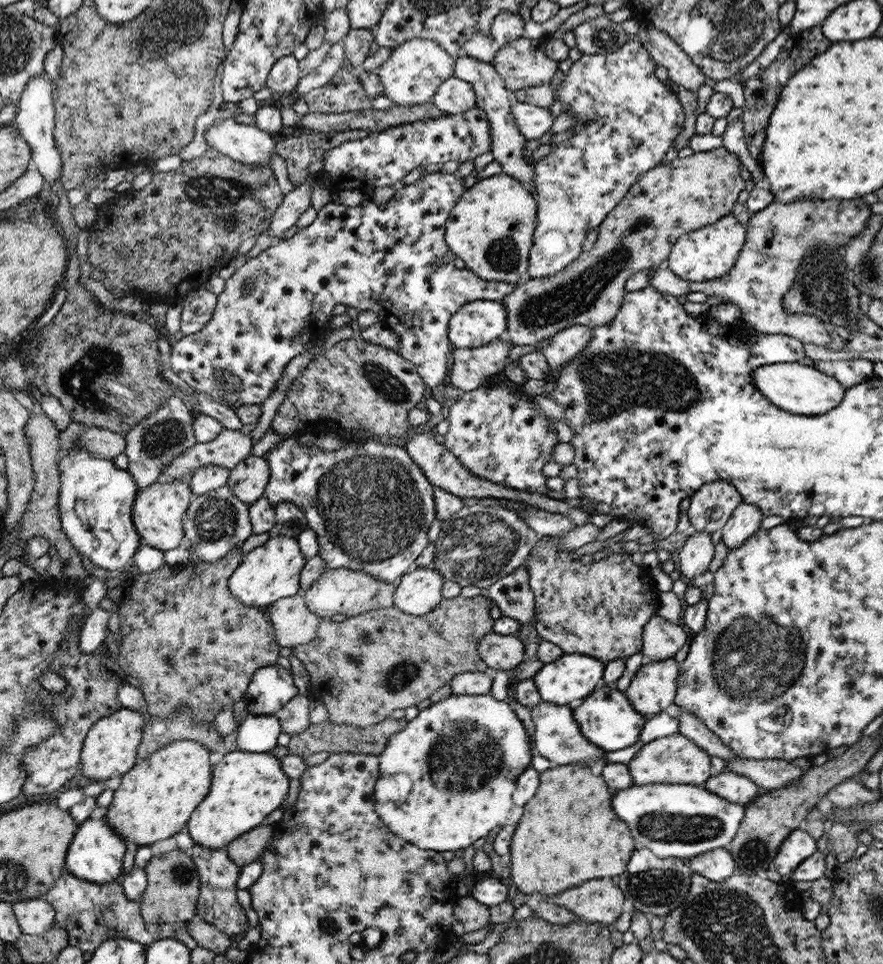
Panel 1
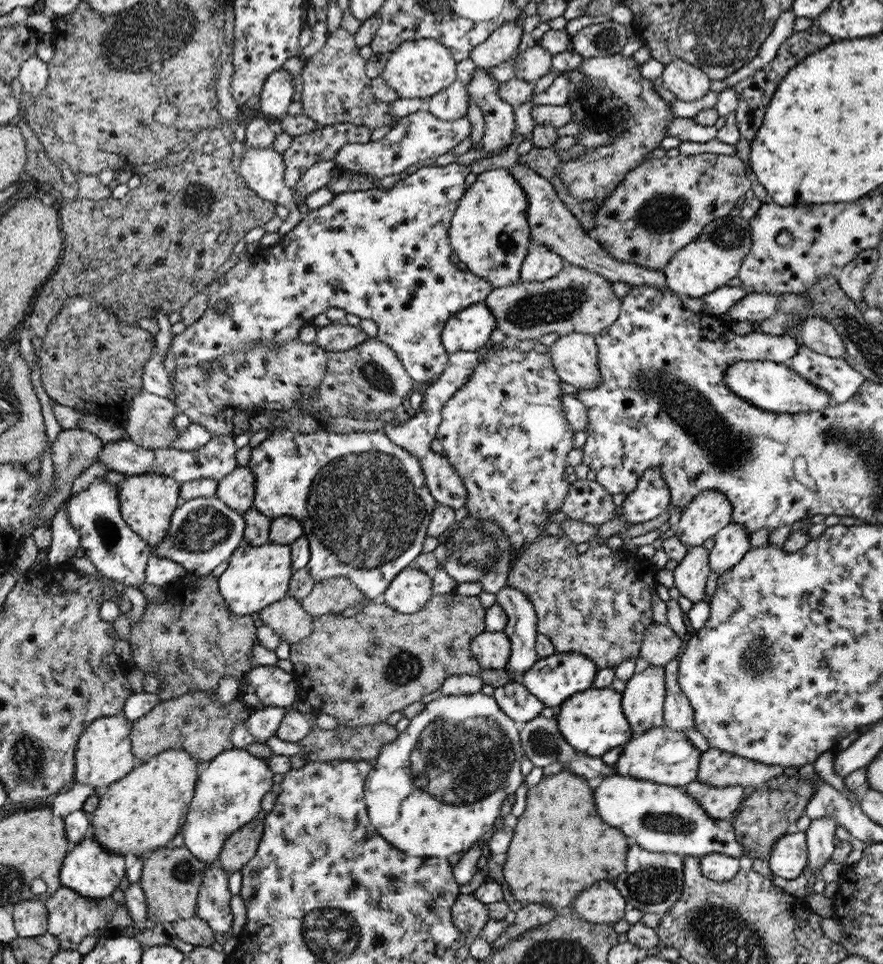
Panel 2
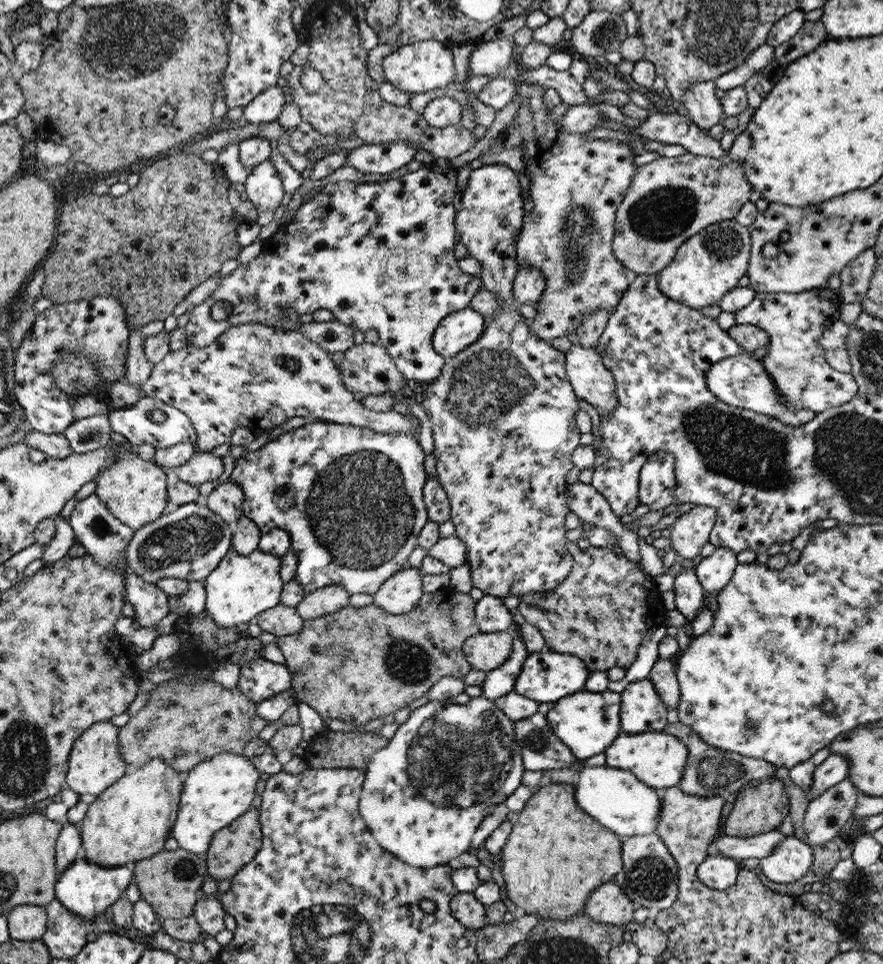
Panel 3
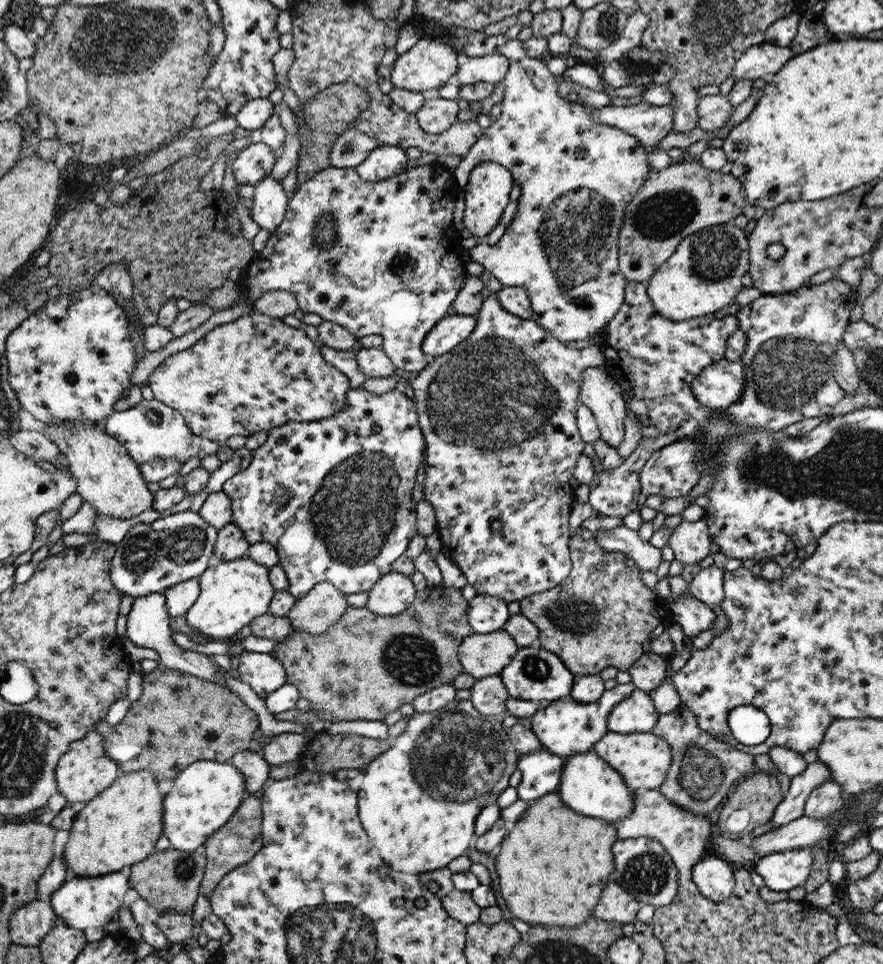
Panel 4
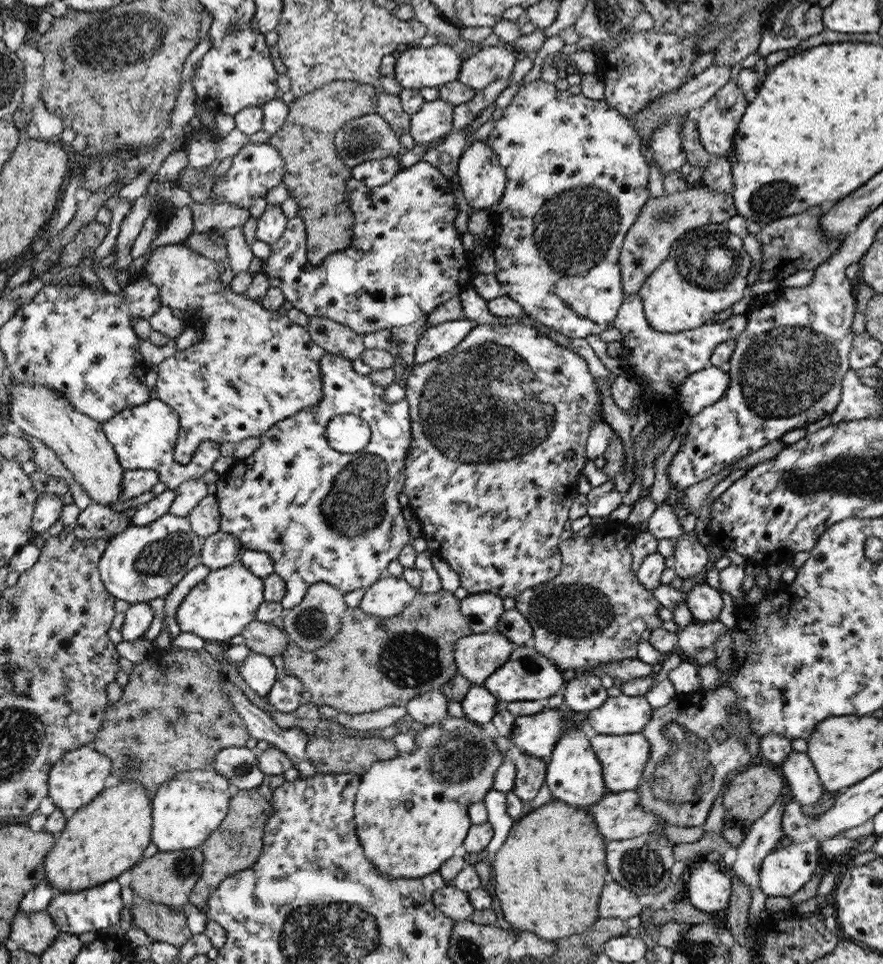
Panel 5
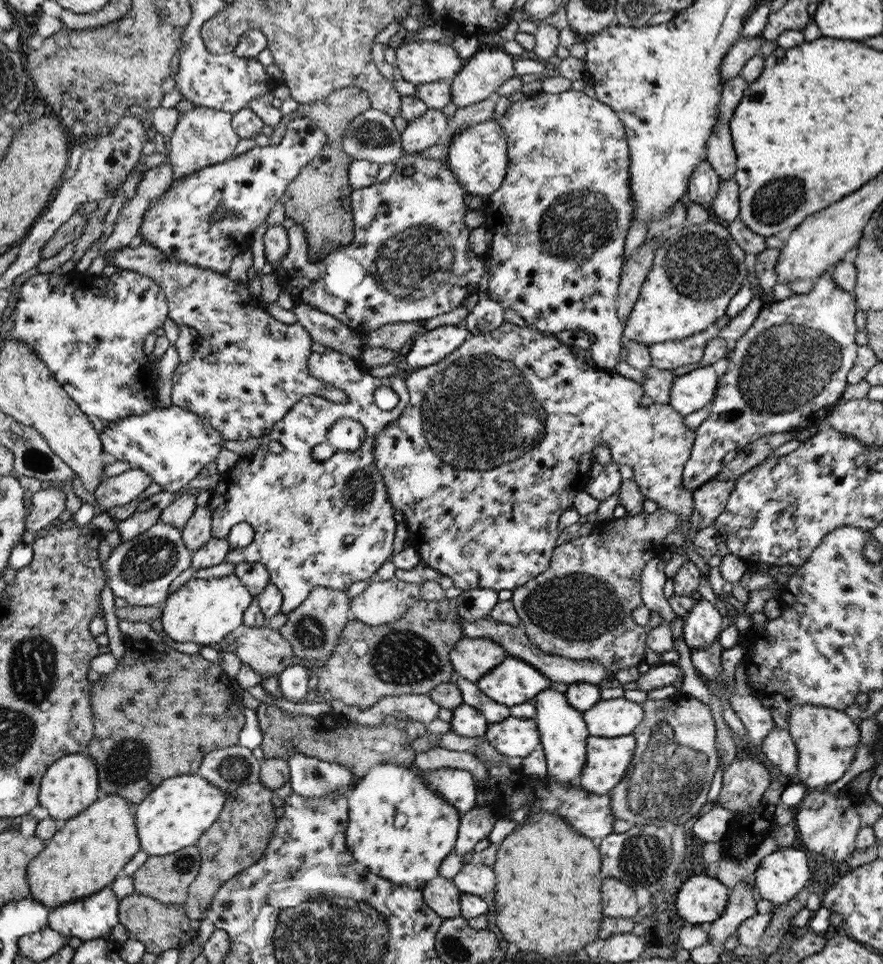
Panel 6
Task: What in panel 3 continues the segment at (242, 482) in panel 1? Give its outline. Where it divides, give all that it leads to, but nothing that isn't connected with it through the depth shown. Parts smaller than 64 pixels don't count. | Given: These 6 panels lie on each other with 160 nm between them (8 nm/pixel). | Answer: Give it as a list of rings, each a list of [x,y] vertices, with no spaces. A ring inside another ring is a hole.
[[[229,479],[212,489],[204,501],[210,510],[216,511],[226,522],[234,525],[243,516],[243,488]]]

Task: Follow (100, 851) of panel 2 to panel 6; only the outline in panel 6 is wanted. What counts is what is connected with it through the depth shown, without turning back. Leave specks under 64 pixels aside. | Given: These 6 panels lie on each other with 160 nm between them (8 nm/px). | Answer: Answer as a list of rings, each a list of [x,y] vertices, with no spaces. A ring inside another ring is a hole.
[[[100,889],[78,901],[50,908],[49,927],[67,938],[104,938],[118,924],[118,898],[112,889]]]

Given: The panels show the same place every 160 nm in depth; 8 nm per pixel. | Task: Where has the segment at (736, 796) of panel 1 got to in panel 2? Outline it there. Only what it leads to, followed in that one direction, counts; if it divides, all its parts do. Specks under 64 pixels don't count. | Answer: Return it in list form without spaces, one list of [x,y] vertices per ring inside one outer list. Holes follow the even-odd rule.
[[[692,782],[692,784],[682,788],[686,794],[702,805],[706,815],[714,819],[732,818],[742,799],[746,796],[744,788],[740,785],[732,787],[712,787],[705,783]]]

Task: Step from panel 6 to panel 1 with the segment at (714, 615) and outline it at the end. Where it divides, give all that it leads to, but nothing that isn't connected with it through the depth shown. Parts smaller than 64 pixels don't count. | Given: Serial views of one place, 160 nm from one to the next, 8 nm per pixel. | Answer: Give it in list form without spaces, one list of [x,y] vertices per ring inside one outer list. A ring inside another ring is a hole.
[[[742,501],[730,515],[722,529],[722,542],[726,548],[738,548],[760,528],[763,514],[754,504]]]

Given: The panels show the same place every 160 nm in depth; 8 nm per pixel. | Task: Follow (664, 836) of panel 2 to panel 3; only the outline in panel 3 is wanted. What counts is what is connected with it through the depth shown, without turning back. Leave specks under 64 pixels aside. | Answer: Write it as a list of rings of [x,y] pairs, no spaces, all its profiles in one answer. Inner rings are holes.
[[[610,766],[586,767],[574,783],[577,802],[582,811],[593,816],[602,826],[610,826],[614,834],[622,834],[623,840],[633,836],[656,835],[657,824],[662,812],[662,794],[638,781],[628,770],[618,770]],[[778,829],[762,833],[753,837],[738,838],[738,837],[716,837],[711,840],[712,846],[716,846],[716,850],[725,857],[741,861],[748,858],[766,858],[770,856],[783,839],[788,836],[784,835]]]

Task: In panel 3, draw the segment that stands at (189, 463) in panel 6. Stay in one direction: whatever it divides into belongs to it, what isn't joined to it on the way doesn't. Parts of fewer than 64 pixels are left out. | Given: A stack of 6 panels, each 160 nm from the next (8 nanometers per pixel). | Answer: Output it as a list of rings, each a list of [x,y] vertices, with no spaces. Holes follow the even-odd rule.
[[[150,396],[142,398],[142,400],[139,400],[139,402],[136,402],[129,407],[112,410],[109,412],[109,422],[112,430],[116,432],[116,434],[122,434],[127,442],[130,442],[130,444],[133,444],[134,446],[146,442],[146,444],[152,444],[156,449],[163,449],[170,448],[181,442],[190,441],[194,442],[194,444],[197,442],[197,432],[192,426],[191,420],[179,408],[168,406],[166,405],[166,402],[161,402]],[[155,408],[162,410],[162,412],[166,414],[166,421],[163,421],[162,423],[152,423],[152,421],[148,419],[145,413],[148,410],[154,410]]]

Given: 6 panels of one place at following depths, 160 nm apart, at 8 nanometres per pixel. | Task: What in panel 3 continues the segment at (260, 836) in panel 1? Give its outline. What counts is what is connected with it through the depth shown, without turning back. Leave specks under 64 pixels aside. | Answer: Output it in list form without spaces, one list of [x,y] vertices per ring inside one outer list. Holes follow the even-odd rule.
[[[251,808],[244,817],[238,818],[212,838],[210,849],[205,854],[207,875],[218,883],[232,879],[253,860],[263,841],[260,811]]]

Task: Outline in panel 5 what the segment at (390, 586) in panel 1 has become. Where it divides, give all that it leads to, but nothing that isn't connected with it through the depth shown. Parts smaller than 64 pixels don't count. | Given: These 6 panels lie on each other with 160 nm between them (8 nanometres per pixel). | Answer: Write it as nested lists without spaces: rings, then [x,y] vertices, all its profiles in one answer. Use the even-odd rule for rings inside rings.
[[[328,582],[311,585],[305,600],[300,605],[284,612],[284,630],[289,634],[290,642],[302,646],[306,650],[316,650],[326,646],[341,630],[341,621],[348,609],[345,593]]]

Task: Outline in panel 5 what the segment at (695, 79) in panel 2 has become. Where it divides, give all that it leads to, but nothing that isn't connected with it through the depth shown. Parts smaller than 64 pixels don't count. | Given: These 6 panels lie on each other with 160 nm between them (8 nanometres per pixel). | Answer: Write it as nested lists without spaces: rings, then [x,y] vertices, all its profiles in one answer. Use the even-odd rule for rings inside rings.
[[[733,77],[694,114],[701,143],[711,155],[727,158],[727,154],[731,152],[733,147],[734,134],[736,134],[747,103],[746,94],[741,91],[735,77]]]

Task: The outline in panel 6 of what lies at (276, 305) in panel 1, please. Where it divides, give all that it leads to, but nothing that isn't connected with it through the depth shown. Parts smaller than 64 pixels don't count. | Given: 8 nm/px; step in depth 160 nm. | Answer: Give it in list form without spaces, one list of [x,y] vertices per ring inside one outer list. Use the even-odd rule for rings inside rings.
[[[402,155],[394,165],[394,172],[384,182],[353,190],[355,237],[349,245],[334,249],[325,260],[313,262],[303,240],[302,227],[295,224],[287,230],[289,251],[275,270],[281,291],[288,293],[296,303],[315,306],[363,337],[385,325],[425,322],[457,309],[468,294],[478,293],[484,276],[482,257],[476,256],[468,245],[471,229],[464,223],[468,206],[464,204],[464,186],[457,175],[446,163],[424,155]],[[405,166],[412,166],[414,173],[404,175]]]

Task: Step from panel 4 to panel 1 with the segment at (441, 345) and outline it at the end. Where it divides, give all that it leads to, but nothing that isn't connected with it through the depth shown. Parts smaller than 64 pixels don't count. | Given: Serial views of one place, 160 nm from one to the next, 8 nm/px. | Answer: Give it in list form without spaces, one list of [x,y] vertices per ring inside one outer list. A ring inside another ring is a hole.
[[[475,301],[465,305],[449,325],[449,341],[456,349],[488,345],[509,330],[509,313],[498,301]]]

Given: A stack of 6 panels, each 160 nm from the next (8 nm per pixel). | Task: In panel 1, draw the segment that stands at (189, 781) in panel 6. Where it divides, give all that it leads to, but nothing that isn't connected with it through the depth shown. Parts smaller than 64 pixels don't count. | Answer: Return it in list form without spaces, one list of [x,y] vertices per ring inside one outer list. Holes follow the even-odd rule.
[[[234,751],[216,764],[209,796],[193,811],[187,828],[195,844],[225,848],[241,834],[266,823],[266,817],[285,804],[290,778],[282,762],[270,753]]]

